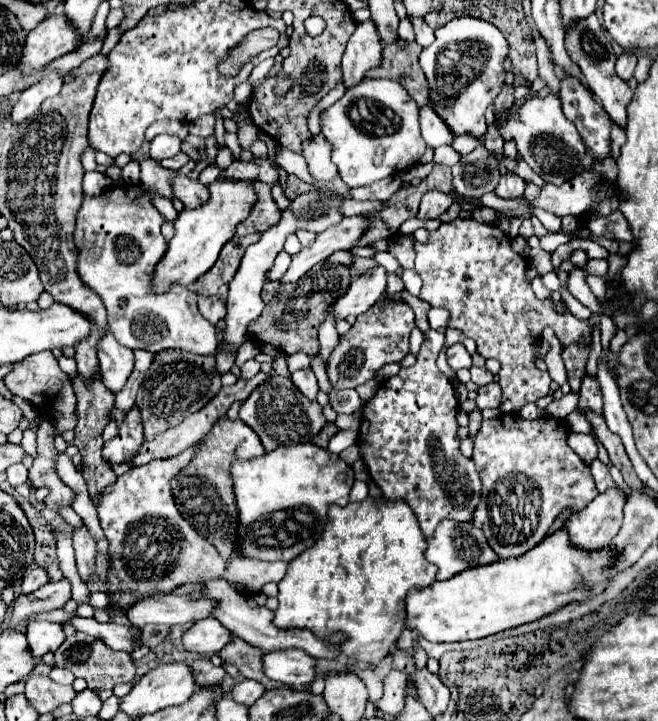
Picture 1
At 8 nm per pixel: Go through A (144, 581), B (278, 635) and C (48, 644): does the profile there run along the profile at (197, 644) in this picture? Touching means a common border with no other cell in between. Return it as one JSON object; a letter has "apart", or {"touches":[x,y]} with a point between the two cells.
{"A":"apart","B":{"touches":[223,625]},"C":"apart"}

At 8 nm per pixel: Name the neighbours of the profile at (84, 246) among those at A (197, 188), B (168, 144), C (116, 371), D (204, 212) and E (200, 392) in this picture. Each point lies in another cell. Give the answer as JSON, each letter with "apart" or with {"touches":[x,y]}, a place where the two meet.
{"A":{"touches":[171,184]},"B":{"touches":[154,160]},"C":{"touches":[118,342]},"D":{"touches":[173,285]},"E":{"touches":[186,351]}}

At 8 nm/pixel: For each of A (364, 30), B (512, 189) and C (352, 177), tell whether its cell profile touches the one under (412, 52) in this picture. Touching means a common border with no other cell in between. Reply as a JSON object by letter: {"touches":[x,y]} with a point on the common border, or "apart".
{"A":{"touches":[376,66]},"B":"apart","C":{"touches":[400,85]}}

